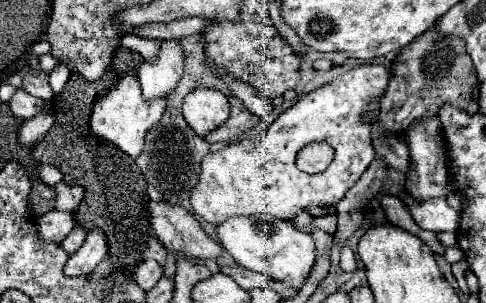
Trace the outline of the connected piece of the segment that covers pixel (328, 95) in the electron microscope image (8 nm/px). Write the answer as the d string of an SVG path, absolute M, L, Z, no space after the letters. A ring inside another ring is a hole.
M392 64L354 66L332 82L304 94L264 132L206 154L200 182L192 190L194 212L206 222L218 224L228 216L256 216L258 212L290 220L302 210L336 206L372 162L372 124L366 108L384 96L390 78ZM310 142L328 142L334 148L332 164L320 174L304 174L294 164L296 154Z

